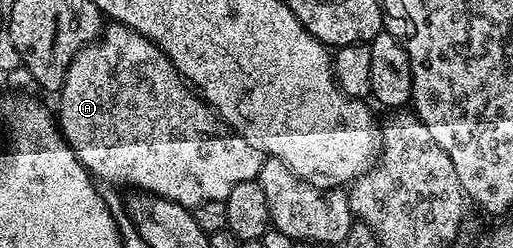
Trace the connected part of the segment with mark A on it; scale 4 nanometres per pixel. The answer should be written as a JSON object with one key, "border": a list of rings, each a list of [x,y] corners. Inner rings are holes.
{"border":[[[120,22],[104,25],[102,34],[85,48],[81,48],[81,52],[77,52],[77,56],[73,56],[73,64],[69,64],[69,68],[65,72],[65,80],[63,87],[58,92],[57,101],[59,101],[57,125],[63,139],[70,144],[71,151],[77,156],[82,166],[86,167],[88,173],[98,179],[100,183],[110,184],[116,188],[131,186],[127,188],[156,194],[165,200],[173,200],[177,204],[193,208],[197,204],[205,204],[205,200],[226,200],[229,192],[233,192],[233,188],[237,188],[237,184],[254,182],[261,172],[264,155],[260,154],[257,148],[253,148],[253,144],[249,144],[249,140],[245,140],[230,126],[223,123],[222,118],[195,93],[188,83],[183,81],[175,65],[165,56],[165,52],[161,52],[161,48],[157,44],[153,44],[148,38],[141,36],[133,28],[123,26]]]}

